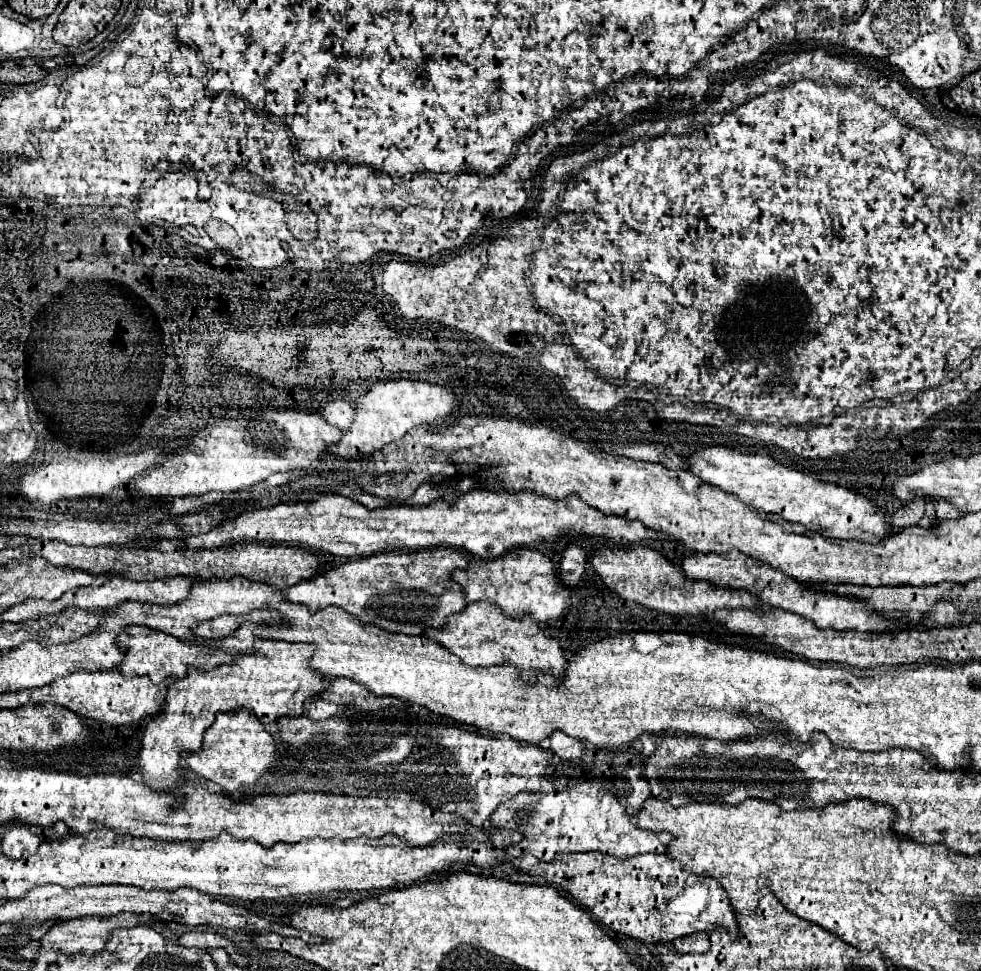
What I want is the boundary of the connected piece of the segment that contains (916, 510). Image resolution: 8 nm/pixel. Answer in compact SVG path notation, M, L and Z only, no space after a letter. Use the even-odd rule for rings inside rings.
M913 500L911 504L899 508L893 516L891 516L891 524L895 524L895 528L909 528L909 526L917 526L919 520L925 514L925 500Z

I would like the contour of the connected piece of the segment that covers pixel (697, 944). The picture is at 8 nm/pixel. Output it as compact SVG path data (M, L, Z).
M691 934L673 940L673 946L677 952L707 952L709 948L709 934Z

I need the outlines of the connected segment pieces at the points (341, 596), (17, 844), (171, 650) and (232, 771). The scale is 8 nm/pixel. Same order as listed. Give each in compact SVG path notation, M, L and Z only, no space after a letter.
M429 548L417 552L381 552L361 560L345 562L313 580L297 582L283 590L285 600L303 604L311 612L327 606L339 606L361 624L379 626L387 632L423 634L425 628L439 628L447 616L465 608L465 594L449 576L455 568L467 566L467 560L451 548Z
M9 826L1 832L1 854L9 858L19 858L23 852L35 852L41 838L29 826Z
M143 626L123 628L117 636L117 644L125 652L125 658L117 668L125 678L149 676L153 682L163 682L167 678L183 678L187 672L187 666L195 666L195 656L201 656L195 644L175 640L163 632L155 632Z
M237 708L231 712L217 714L215 722L205 730L201 752L195 752L195 754L183 752L181 756L187 760L191 770L219 784L221 788L245 790L247 786L251 788L271 766L275 756L275 740L251 710Z

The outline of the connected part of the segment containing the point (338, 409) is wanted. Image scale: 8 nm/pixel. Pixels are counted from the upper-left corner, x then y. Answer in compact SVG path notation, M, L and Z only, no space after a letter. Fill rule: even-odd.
M333 400L333 402L323 402L319 406L321 416L331 424L337 426L339 430L347 430L353 420L353 408L345 400Z

